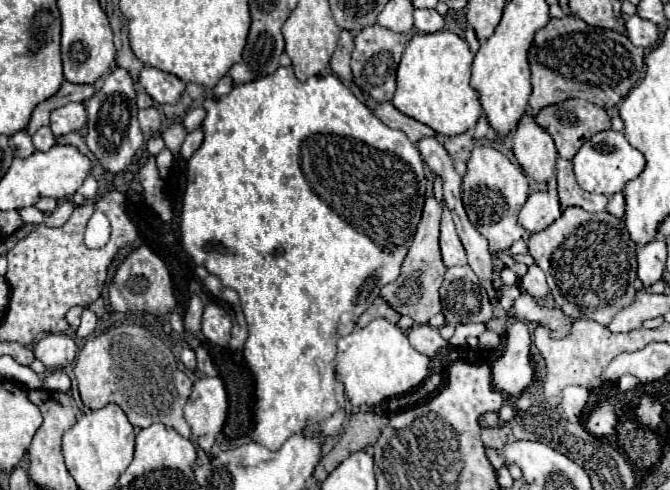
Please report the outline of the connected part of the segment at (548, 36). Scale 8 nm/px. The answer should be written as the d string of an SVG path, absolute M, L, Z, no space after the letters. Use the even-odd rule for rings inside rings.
M566 15L564 19L550 19L550 23L536 33L528 61L532 71L530 109L534 115L548 105L572 97L582 97L598 107L612 109L640 79L644 49L632 45L628 37L618 31L592 27L576 15Z

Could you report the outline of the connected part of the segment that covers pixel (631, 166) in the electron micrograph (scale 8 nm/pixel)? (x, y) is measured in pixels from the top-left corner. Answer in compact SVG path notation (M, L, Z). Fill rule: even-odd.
M612 129L592 135L580 147L580 151L574 155L572 163L574 163L574 173L576 173L576 179L578 179L578 185L584 191L602 193L602 195L608 195L608 197L622 191L624 185L628 181L636 179L646 167L644 155L626 141L624 133L618 133L618 131L612 131Z

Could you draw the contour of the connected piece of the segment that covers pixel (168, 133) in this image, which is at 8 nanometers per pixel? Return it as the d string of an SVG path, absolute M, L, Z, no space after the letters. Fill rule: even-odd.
M176 123L176 125L168 127L168 129L162 133L162 139L164 139L166 147L168 147L174 155L180 151L180 145L182 145L184 137L186 137L186 131L184 131L182 123Z

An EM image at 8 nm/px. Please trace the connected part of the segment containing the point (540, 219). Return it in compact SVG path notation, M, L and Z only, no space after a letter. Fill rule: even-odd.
M538 191L528 197L520 211L520 225L528 229L530 233L546 229L552 221L560 217L560 203L556 195L550 195L548 191Z

